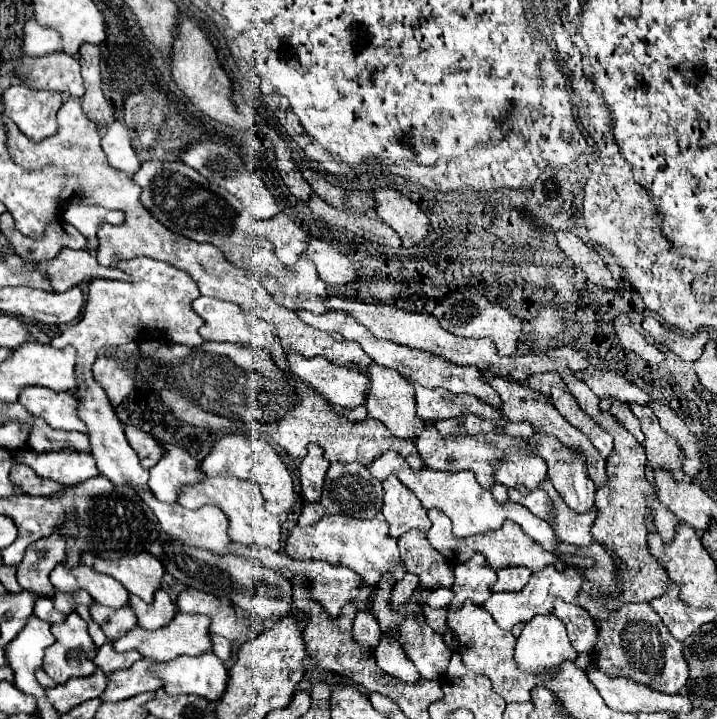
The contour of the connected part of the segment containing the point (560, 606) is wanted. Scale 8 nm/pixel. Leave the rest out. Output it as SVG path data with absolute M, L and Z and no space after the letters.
M554 600L552 614L558 616L562 620L562 624L566 626L568 638L578 654L592 652L592 648L596 644L598 628L584 608L576 606L576 604L564 604L564 600Z

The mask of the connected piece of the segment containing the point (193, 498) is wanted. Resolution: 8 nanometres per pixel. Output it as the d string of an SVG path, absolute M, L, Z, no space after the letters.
M204 474L204 482L194 484L194 486L186 486L182 490L182 496L180 496L178 502L182 506L190 508L190 510L202 508L204 504L214 504L226 514L228 530L230 530L230 542L234 540L234 542L242 542L242 544L258 544L258 546L266 546L274 552L280 552L282 550L280 518L266 512L264 494L262 494L260 486L278 490L278 482L276 482L276 486L272 486L272 484L260 484L260 482L254 484L254 482L248 482L248 480L230 478L230 476L206 476Z

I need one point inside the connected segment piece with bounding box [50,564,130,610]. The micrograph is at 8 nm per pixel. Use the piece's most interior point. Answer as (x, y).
(105, 590)

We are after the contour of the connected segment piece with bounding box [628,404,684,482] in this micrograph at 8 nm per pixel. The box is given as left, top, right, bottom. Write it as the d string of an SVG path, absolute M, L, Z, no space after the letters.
M628 404L628 406L638 418L640 428L646 436L644 450L648 456L648 470L654 470L654 468L668 470L674 476L674 480L682 482L684 480L684 472L682 472L684 454L678 448L676 440L672 436L666 436L666 432L660 430L658 418L648 406L640 406L640 404Z

